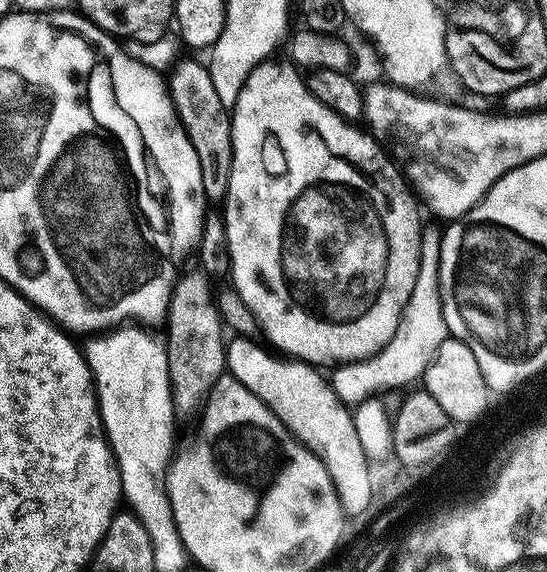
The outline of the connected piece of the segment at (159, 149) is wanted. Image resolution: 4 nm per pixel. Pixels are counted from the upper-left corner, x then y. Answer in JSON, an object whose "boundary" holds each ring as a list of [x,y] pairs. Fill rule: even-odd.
{"boundary":[[[94,25],[92,27],[92,37],[97,50],[103,54],[104,59],[110,59],[114,69],[116,69],[116,87],[118,87],[118,97],[126,101],[126,105],[123,108],[130,109],[129,116],[137,118],[141,125],[146,125],[148,127],[147,133],[145,133],[146,141],[152,145],[152,151],[154,155],[158,157],[160,165],[166,169],[166,177],[170,175],[170,149],[166,145],[166,139],[168,139],[168,125],[166,123],[172,123],[172,213],[174,213],[173,218],[178,220],[179,226],[182,232],[182,239],[184,245],[195,246],[196,238],[200,233],[200,226],[207,220],[208,212],[206,213],[206,208],[208,208],[208,202],[206,200],[206,192],[204,191],[204,179],[200,179],[200,159],[196,155],[196,147],[192,147],[192,143],[188,139],[188,135],[184,127],[182,126],[182,120],[178,117],[178,112],[174,107],[174,100],[170,96],[170,91],[168,88],[168,81],[165,76],[159,70],[153,69],[150,65],[143,65],[141,61],[138,60],[137,56],[125,53],[120,46],[115,41],[115,38],[111,34],[105,33],[101,27]],[[140,105],[144,107],[162,107],[162,123],[158,121],[160,117],[158,115],[134,115],[138,113]]]}

